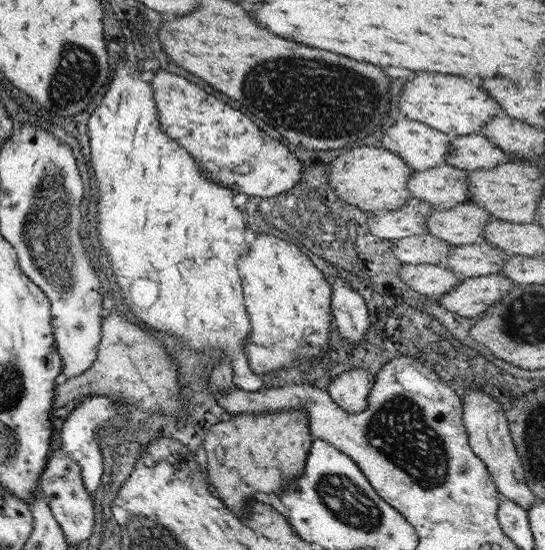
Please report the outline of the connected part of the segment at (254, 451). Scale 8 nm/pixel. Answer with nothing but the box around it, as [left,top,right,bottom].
[202,409,311,518]

